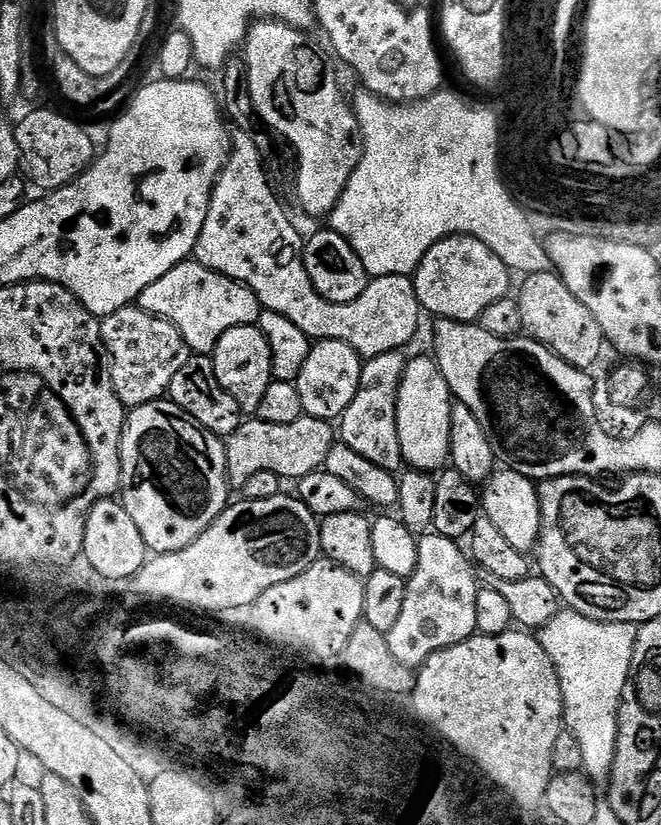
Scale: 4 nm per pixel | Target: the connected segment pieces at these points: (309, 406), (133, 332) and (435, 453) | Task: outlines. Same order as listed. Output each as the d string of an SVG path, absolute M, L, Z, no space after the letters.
M315 341L310 350L310 358L306 358L306 363L302 366L302 374L298 374L294 381L298 398L302 398L304 415L329 422L339 421L358 394L363 369L362 357L353 348L346 346L346 342Z
M129 306L103 317L100 338L104 342L104 350L110 361L115 396L128 410L165 399L170 382L174 382L178 370L186 366L190 355L188 343L173 324L150 315L139 306Z
M431 355L416 356L404 366L400 389L396 395L396 433L400 447L400 459L409 469L436 474L449 463L450 418L454 397L442 370Z

